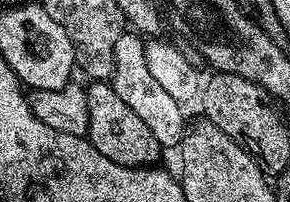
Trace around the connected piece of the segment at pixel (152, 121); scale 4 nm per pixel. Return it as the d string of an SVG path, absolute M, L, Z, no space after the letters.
M135 31L122 33L114 45L114 69L110 83L114 91L118 91L122 103L132 108L138 119L142 119L142 123L150 127L150 132L154 134L154 139L158 139L160 146L165 150L175 150L183 139L186 118L184 119L184 113L180 110L183 109L181 102L172 99L169 92L150 75L149 66L146 64L145 44L145 38Z

